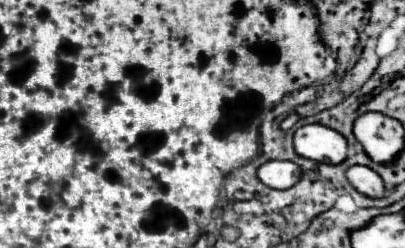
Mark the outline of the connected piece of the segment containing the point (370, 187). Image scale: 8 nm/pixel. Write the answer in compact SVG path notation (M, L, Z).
M351 165L347 169L347 179L359 193L367 197L381 197L385 191L381 177L365 165Z

